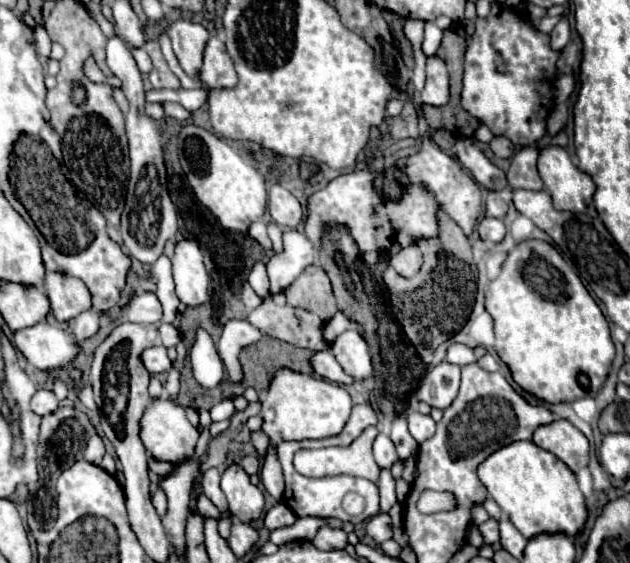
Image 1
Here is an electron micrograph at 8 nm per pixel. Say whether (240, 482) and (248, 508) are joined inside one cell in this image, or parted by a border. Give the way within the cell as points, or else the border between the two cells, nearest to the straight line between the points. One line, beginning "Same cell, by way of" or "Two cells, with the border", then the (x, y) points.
Same cell, by way of (247, 495)

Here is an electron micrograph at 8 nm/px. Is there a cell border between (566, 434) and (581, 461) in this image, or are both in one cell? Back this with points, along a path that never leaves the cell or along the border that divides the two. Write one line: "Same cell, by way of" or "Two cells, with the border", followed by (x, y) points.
Same cell, by way of (578, 445)

